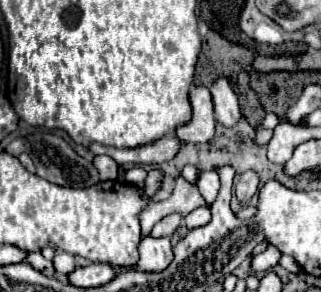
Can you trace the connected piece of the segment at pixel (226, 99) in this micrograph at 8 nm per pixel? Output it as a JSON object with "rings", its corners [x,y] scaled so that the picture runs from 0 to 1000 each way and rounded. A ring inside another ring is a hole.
{"rings":[[[682,260],[664,288],[657,288],[657,322],[664,322],[664,363],[670,363],[670,397],[688,425],[701,432],[726,432],[751,384],[745,384],[745,349],[732,315],[720,308],[720,288],[701,260]]]}

